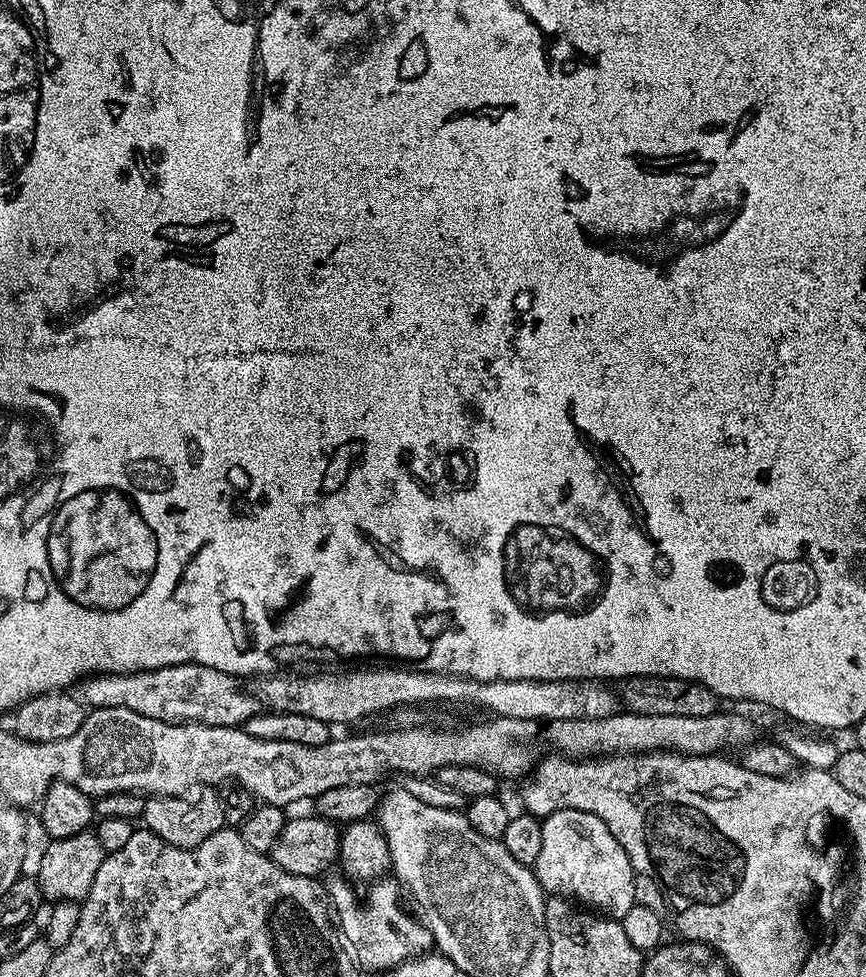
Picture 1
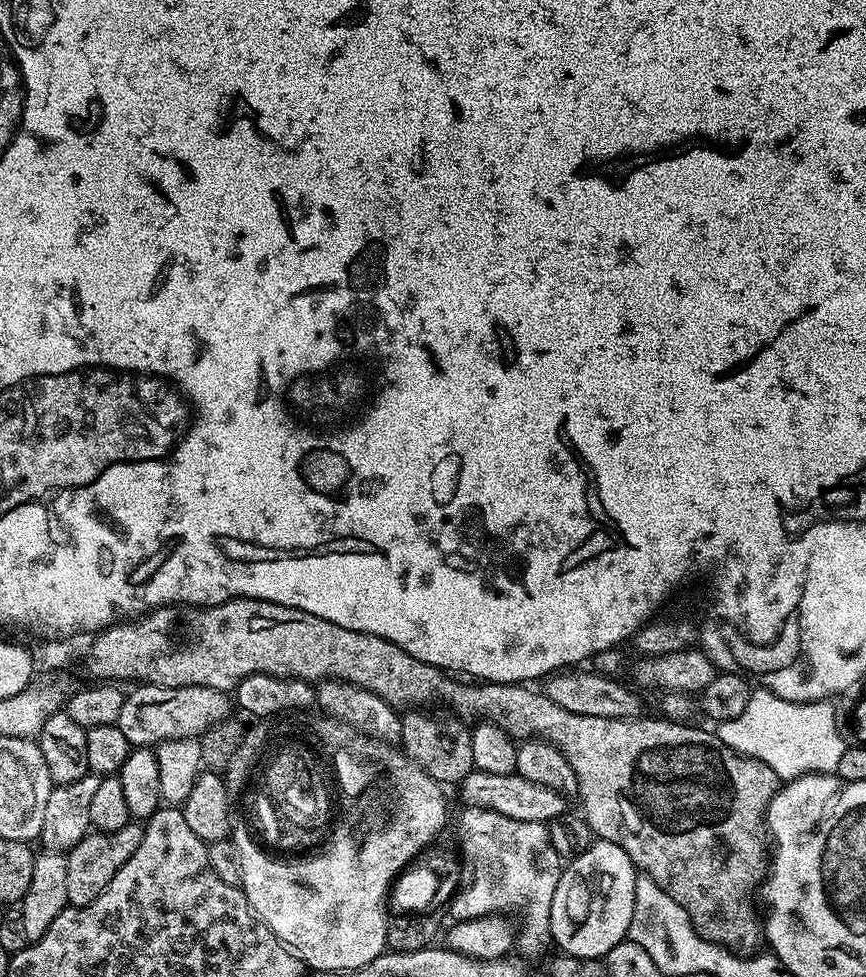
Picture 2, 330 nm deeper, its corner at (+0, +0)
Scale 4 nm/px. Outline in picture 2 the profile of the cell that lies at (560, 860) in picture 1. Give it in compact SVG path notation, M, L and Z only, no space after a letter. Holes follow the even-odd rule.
M596 838L583 854L576 857L561 871L558 890L554 890L554 902L550 906L551 943L560 947L566 956L583 960L599 960L607 957L618 942L622 942L630 930L630 918L634 918L634 890L638 869L632 863L630 854L614 842Z

